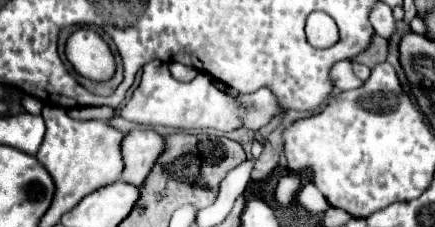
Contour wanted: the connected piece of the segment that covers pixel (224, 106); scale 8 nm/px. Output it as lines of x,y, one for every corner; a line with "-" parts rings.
149,62
143,68
141,84
135,90
133,98
119,110
119,116
143,126
169,126
183,130
199,130
199,128
215,128
215,130
259,130
269,124
273,116
281,114
283,108
273,96
269,88
259,88
253,94
241,94
239,98
231,98
225,92
217,90
211,84
211,76
199,72
191,82
177,82
165,62

